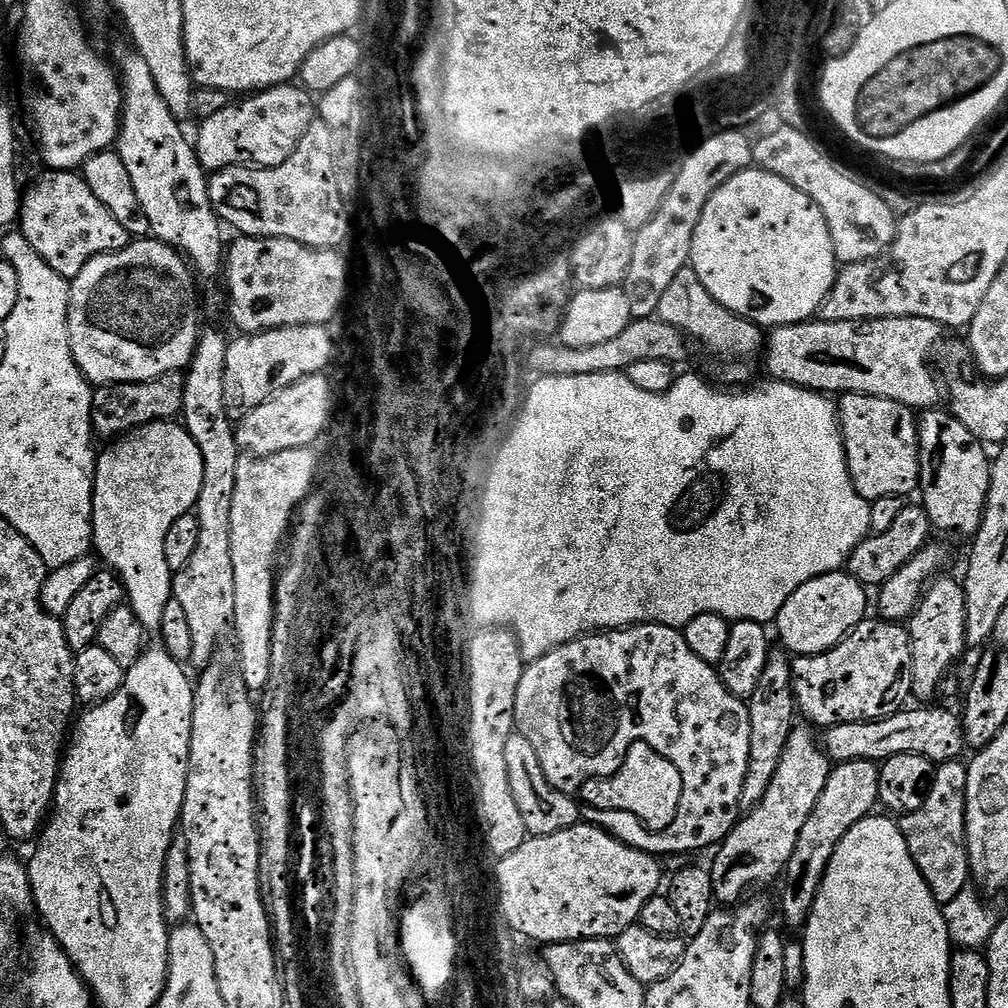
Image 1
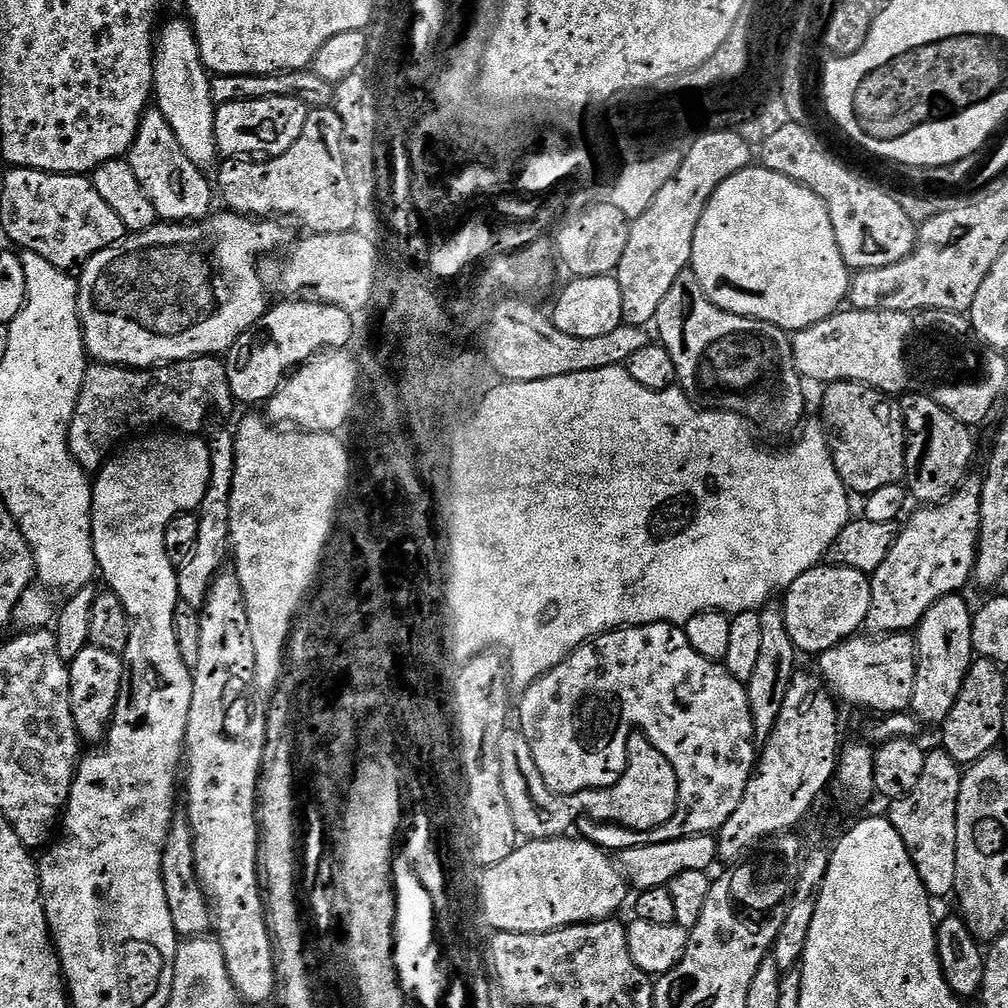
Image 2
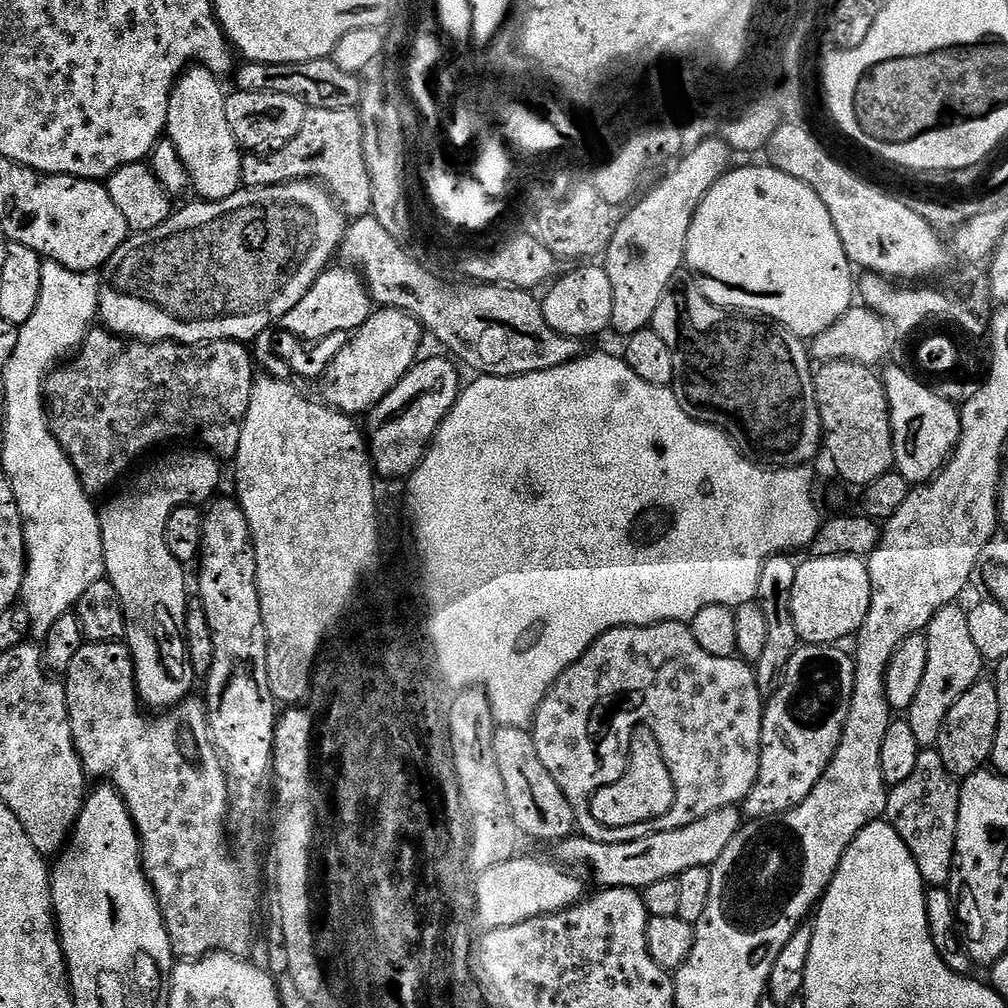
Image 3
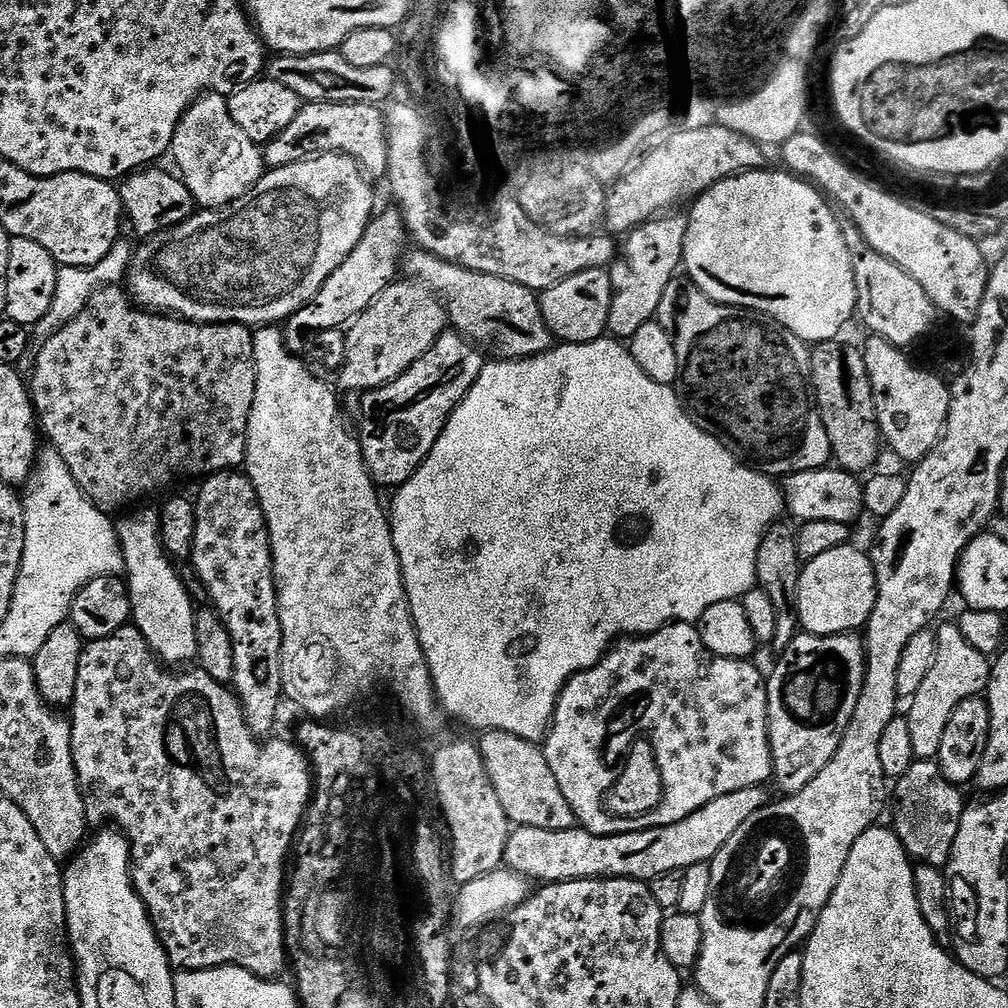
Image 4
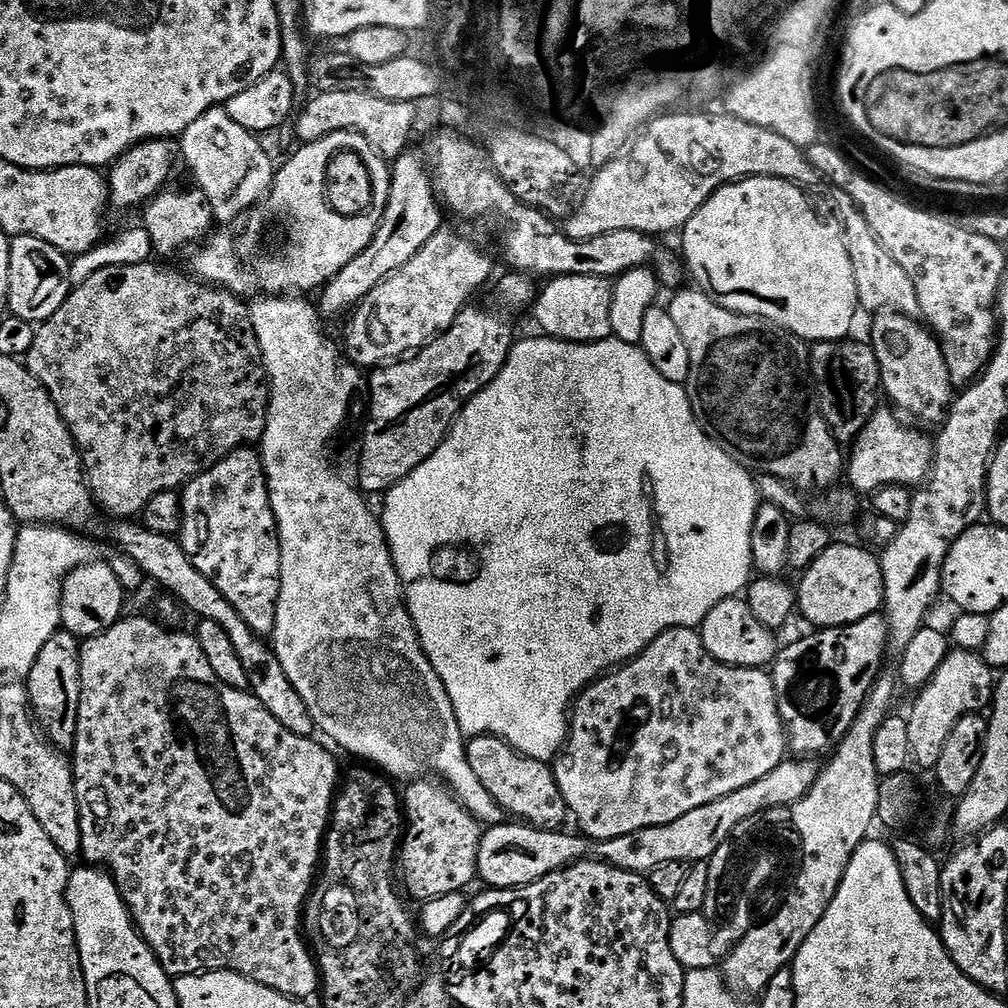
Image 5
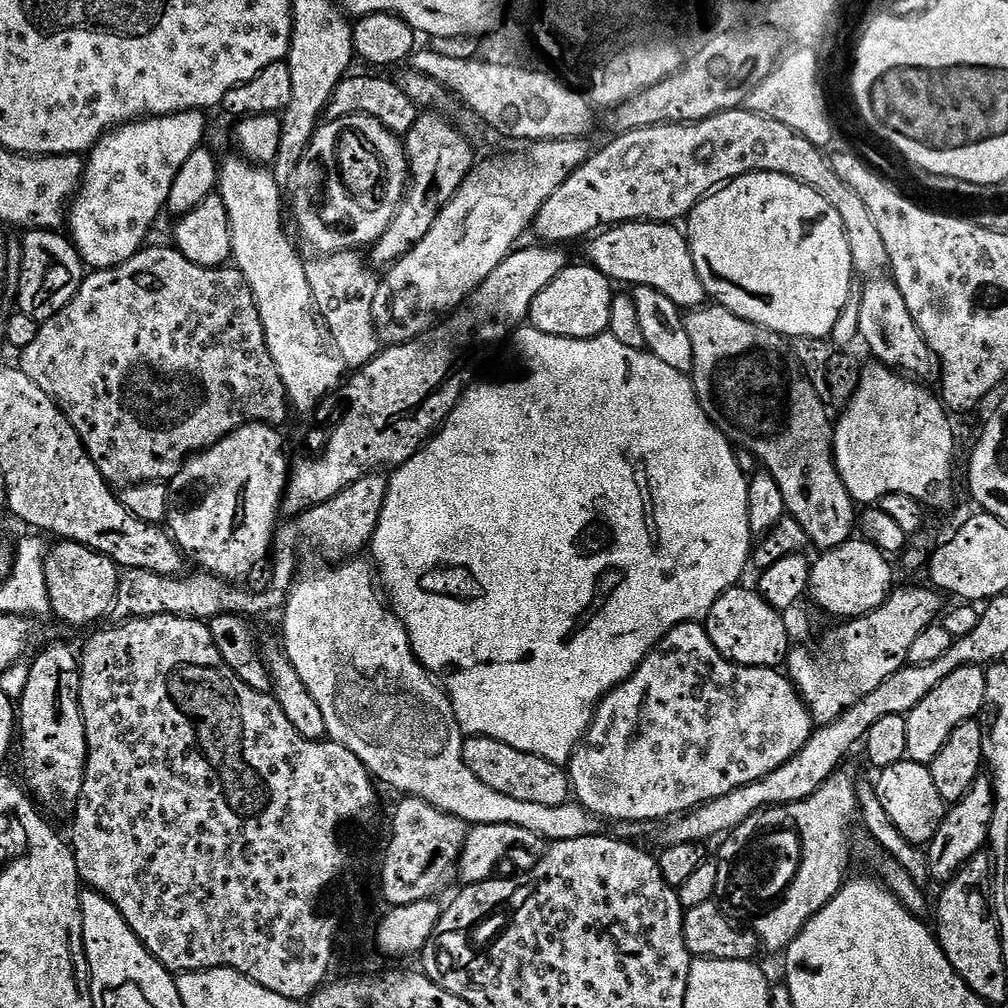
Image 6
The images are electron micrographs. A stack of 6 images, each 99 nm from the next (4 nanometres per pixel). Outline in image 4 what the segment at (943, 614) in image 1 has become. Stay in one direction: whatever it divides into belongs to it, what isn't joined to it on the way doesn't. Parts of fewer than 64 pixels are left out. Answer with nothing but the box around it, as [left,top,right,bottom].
[906,623,992,760]

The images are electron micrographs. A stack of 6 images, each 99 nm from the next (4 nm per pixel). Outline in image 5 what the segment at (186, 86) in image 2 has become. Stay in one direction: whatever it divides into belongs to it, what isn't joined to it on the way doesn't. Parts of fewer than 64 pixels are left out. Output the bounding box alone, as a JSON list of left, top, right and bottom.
[178,107,274,226]

